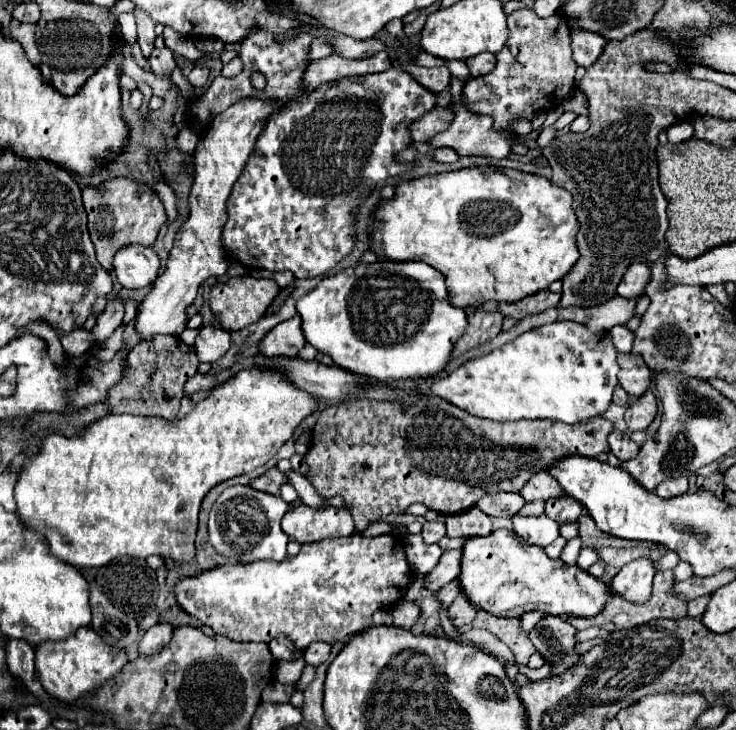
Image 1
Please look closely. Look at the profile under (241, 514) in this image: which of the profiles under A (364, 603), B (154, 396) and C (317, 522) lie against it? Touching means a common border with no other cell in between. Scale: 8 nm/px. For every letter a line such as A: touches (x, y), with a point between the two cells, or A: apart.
A: touches (257, 560)
B: apart
C: touches (282, 527)

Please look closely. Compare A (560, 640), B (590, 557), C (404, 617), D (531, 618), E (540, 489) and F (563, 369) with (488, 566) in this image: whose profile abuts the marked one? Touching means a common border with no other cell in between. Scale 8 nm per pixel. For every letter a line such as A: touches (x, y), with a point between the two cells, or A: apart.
A: touches (555, 615)
B: touches (580, 567)
C: apart
D: touches (534, 610)
E: apart
F: apart

